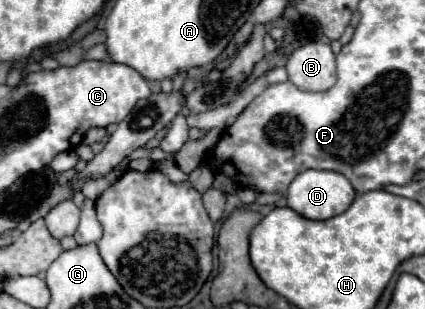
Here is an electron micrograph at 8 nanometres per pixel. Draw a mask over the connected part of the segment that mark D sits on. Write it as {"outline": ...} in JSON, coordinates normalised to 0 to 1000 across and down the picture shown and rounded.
{"outline":[[[767,550],[706,557],[682,589],[678,621],[673,621],[678,667],[729,712],[772,712],[791,693],[805,693],[809,680],[819,680],[819,667],[828,660],[833,641],[838,641],[838,615],[819,589],[819,576],[809,576],[809,563],[800,563],[800,557],[767,557]]]}

